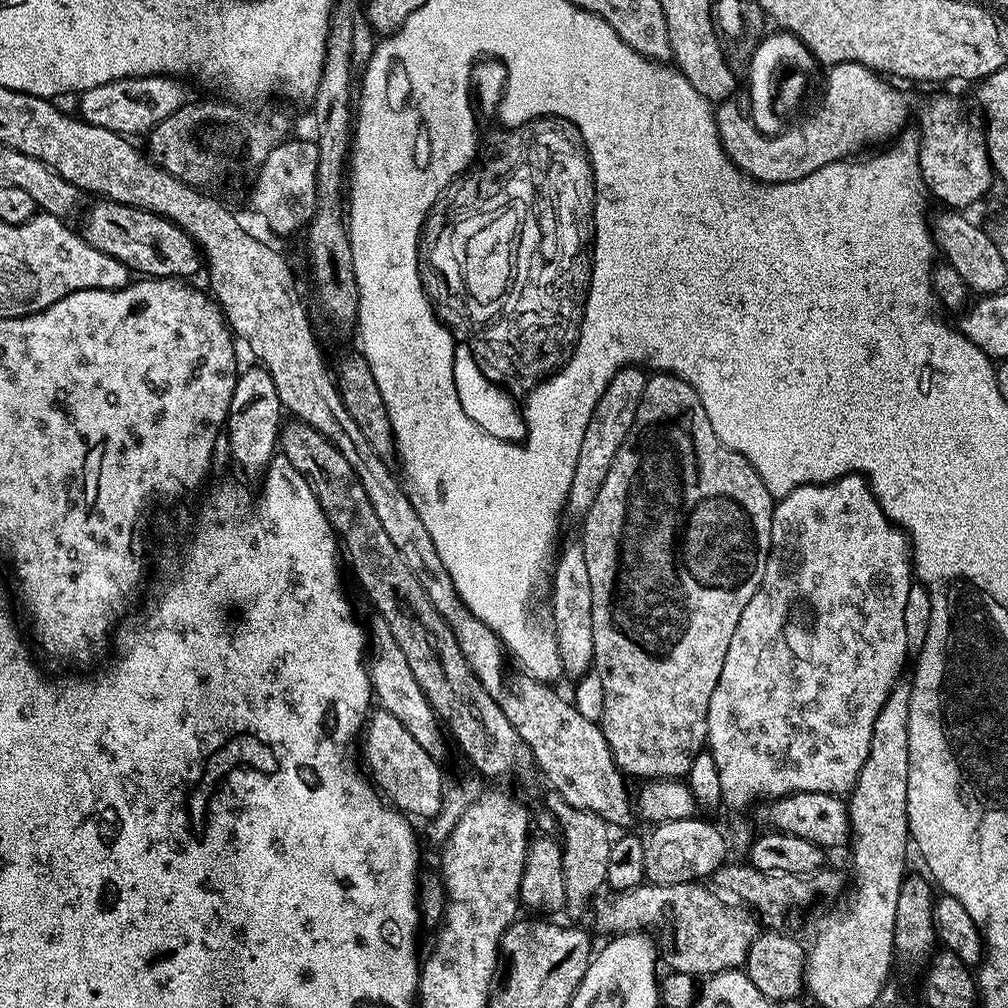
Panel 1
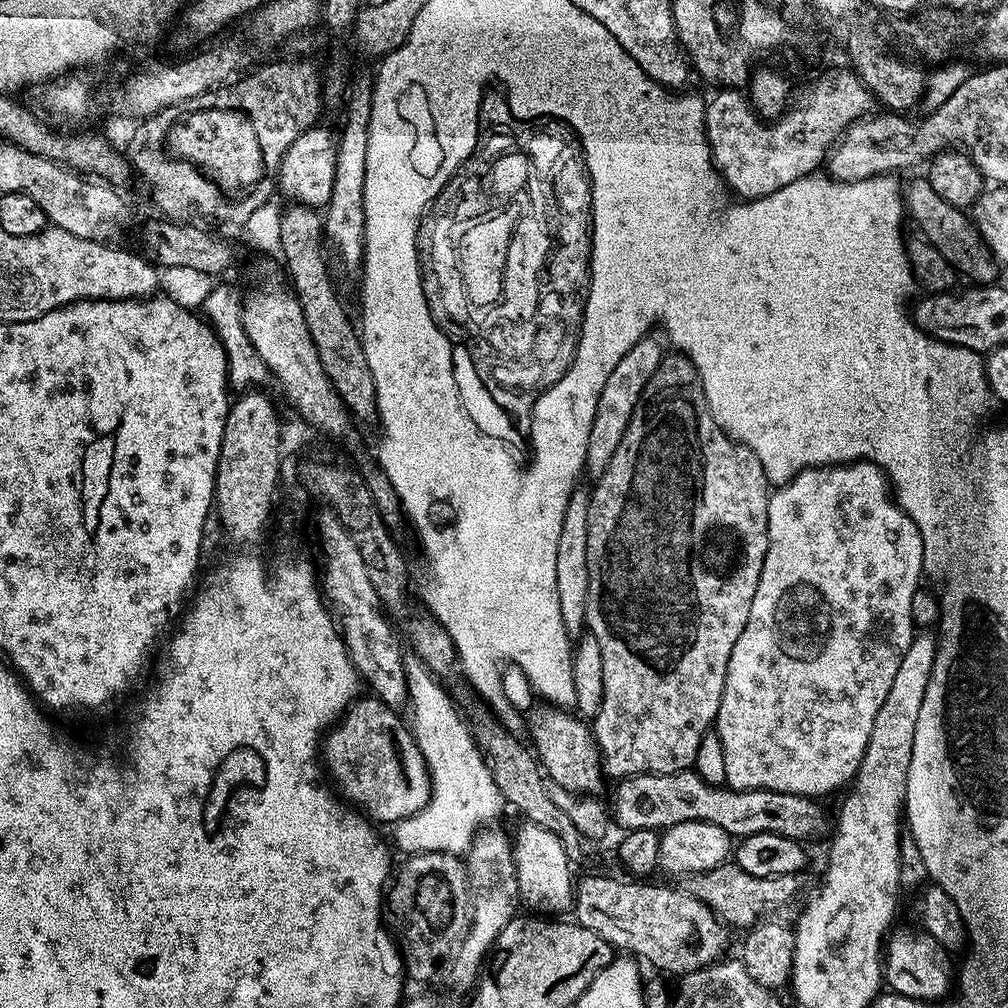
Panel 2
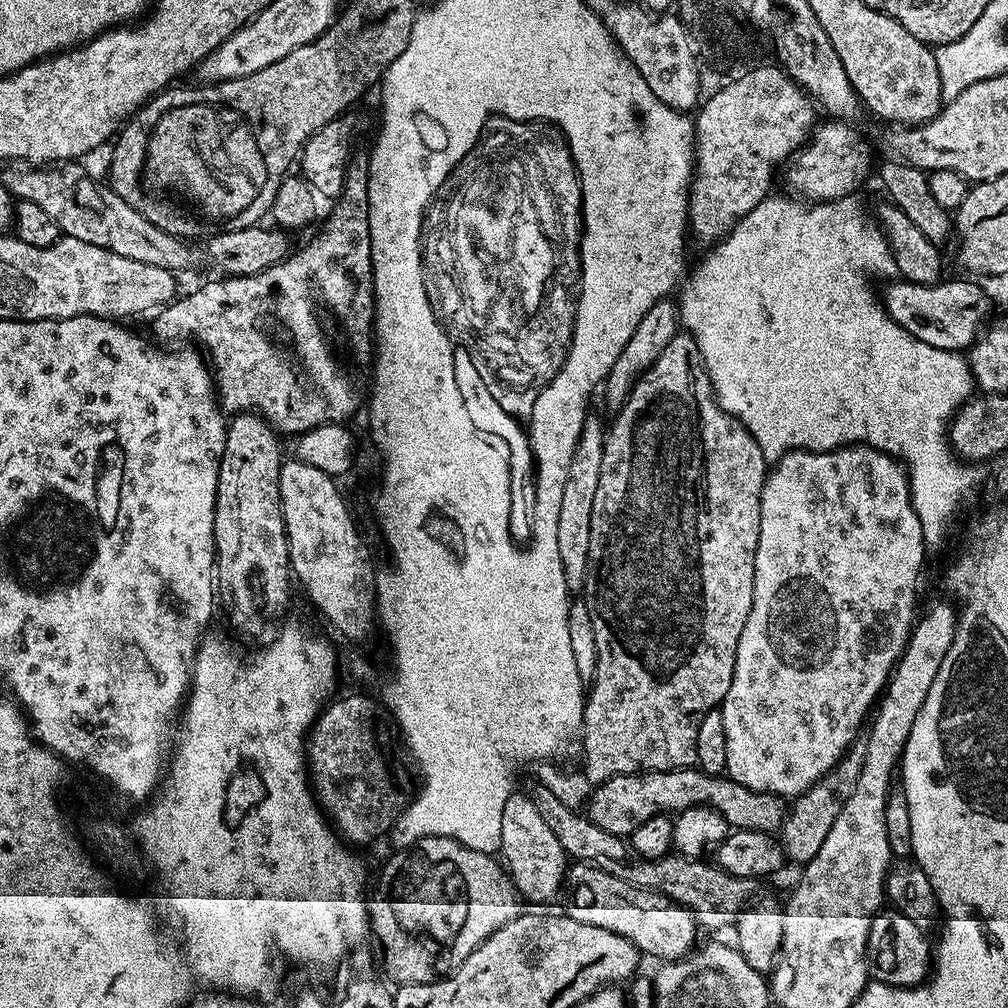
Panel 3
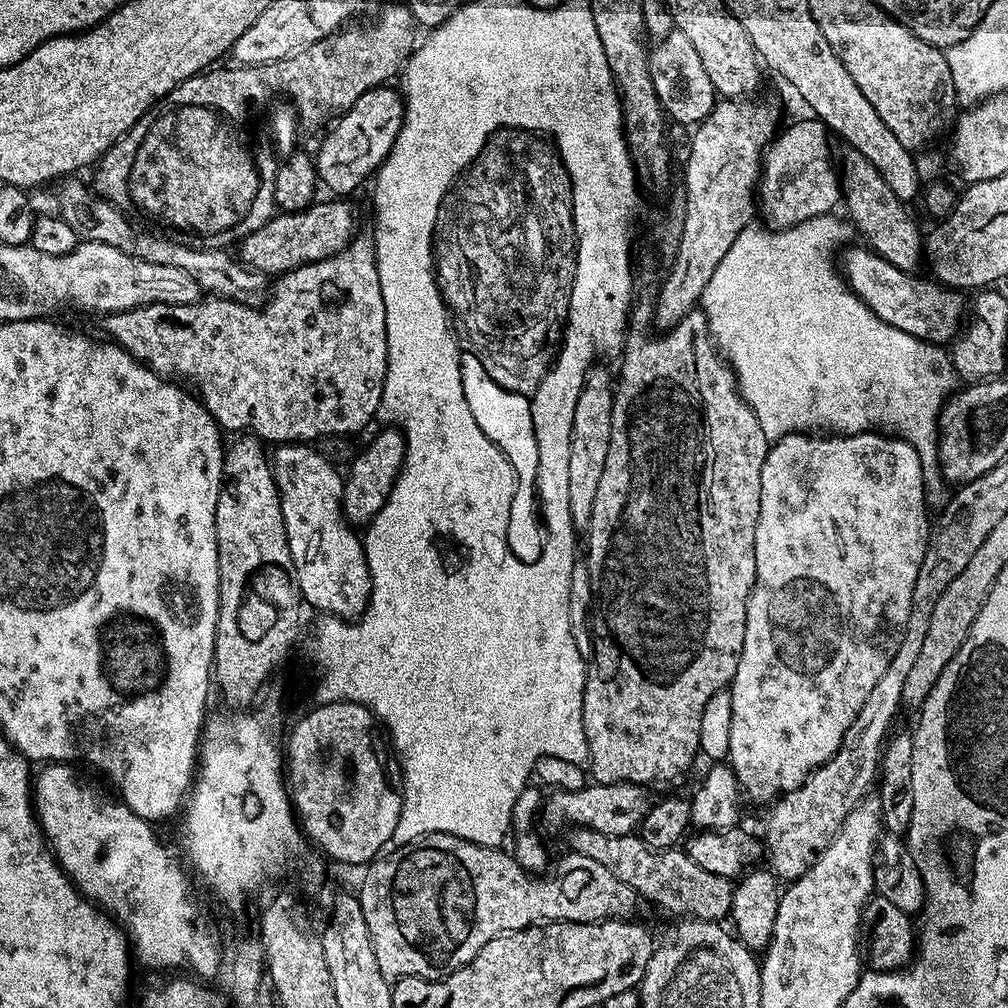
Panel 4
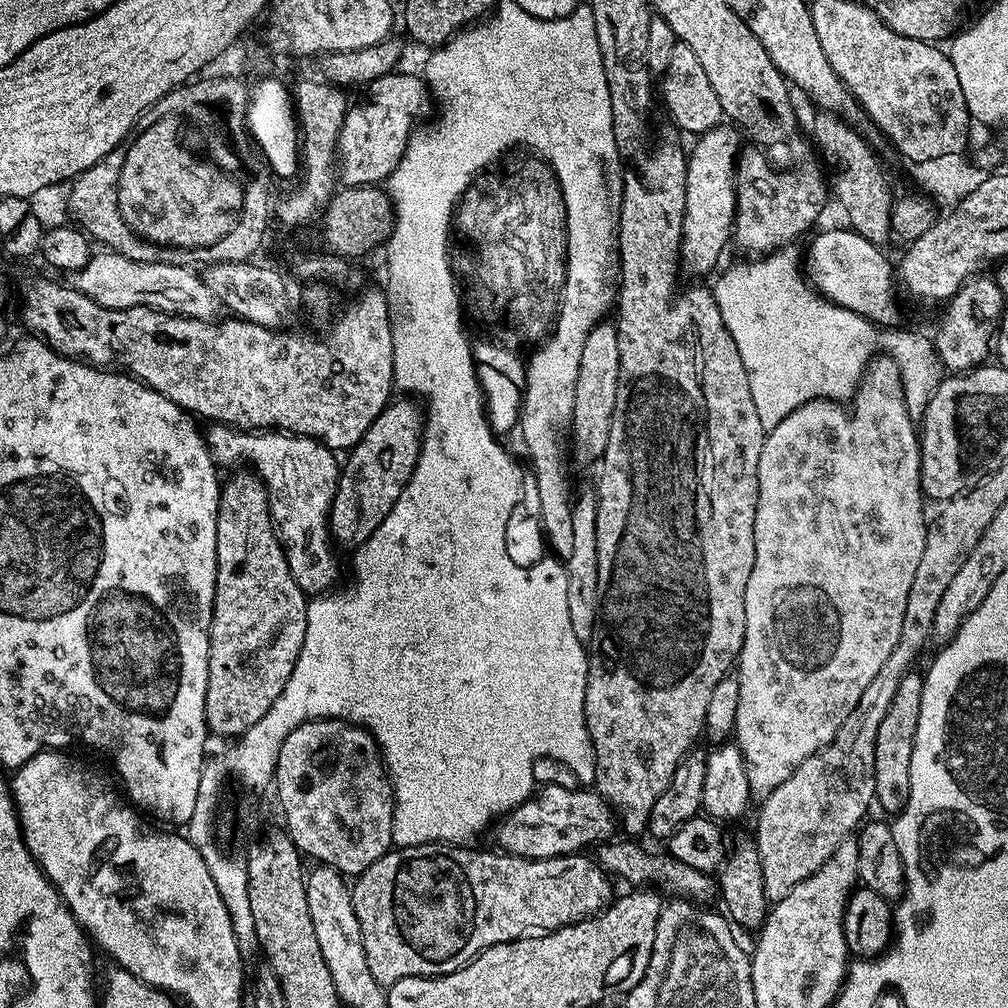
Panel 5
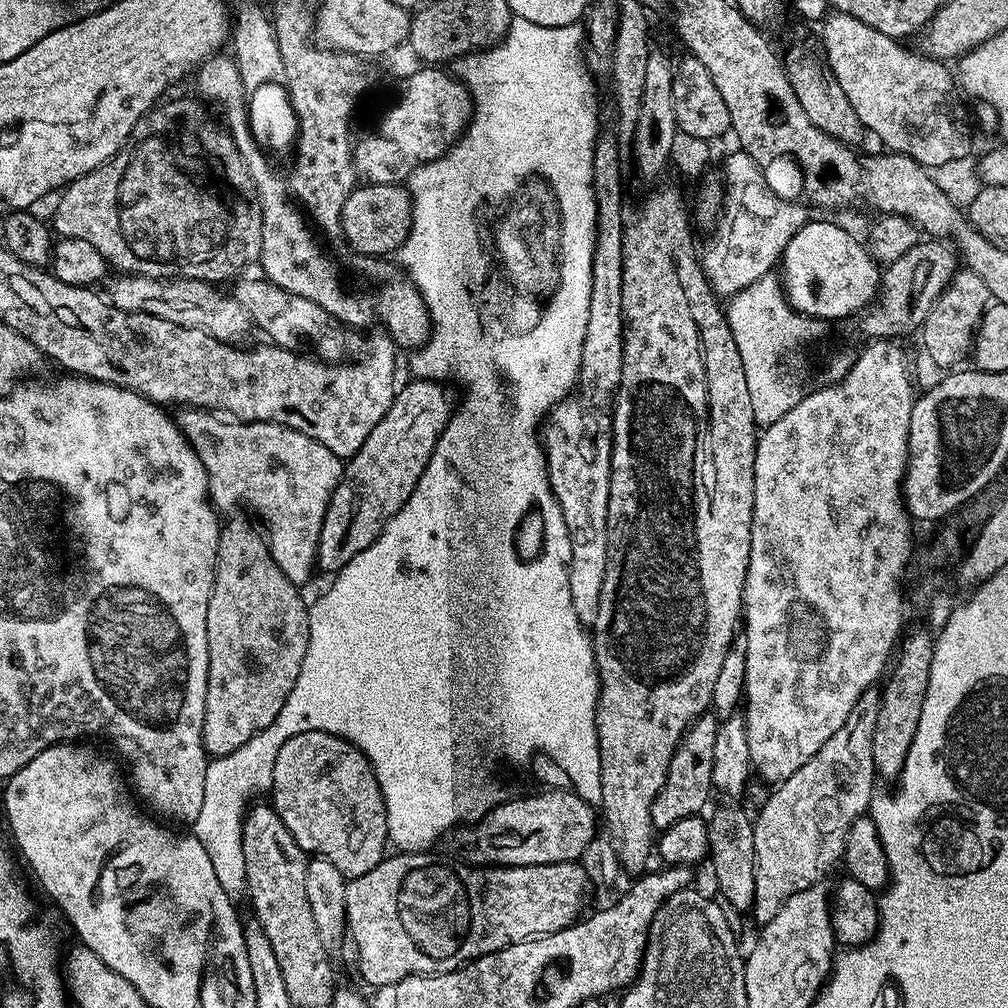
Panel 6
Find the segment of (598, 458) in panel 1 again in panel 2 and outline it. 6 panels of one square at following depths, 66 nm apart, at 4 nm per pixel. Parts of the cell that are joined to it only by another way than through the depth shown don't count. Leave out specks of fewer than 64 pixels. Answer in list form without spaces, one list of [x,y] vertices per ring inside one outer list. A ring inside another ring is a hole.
[[[649,330],[641,336],[622,358],[618,358],[618,366],[610,370],[610,378],[606,378],[606,386],[602,386],[602,394],[598,398],[598,406],[594,410],[594,422],[590,426],[590,442],[586,442],[586,458],[584,468],[598,478],[610,466],[610,458],[614,458],[614,450],[618,450],[618,442],[622,442],[622,434],[626,434],[626,426],[630,426],[630,418],[634,414],[634,406],[638,406],[638,398],[642,398],[642,390],[646,390],[646,382],[654,378],[654,370],[664,361],[666,355],[666,336],[663,331]]]

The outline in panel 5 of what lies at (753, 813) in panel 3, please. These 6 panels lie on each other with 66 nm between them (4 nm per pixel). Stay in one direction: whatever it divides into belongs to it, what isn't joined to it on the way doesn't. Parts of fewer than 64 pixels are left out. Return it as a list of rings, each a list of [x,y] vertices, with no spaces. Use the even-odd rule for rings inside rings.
[[[546,784],[533,791],[507,816],[500,817],[495,828],[496,840],[500,843],[497,845],[503,851],[511,856],[525,856],[528,860],[545,860],[580,854],[588,850],[584,848],[591,849],[607,841],[615,833],[612,831],[617,831],[618,817],[612,805],[595,790]]]

